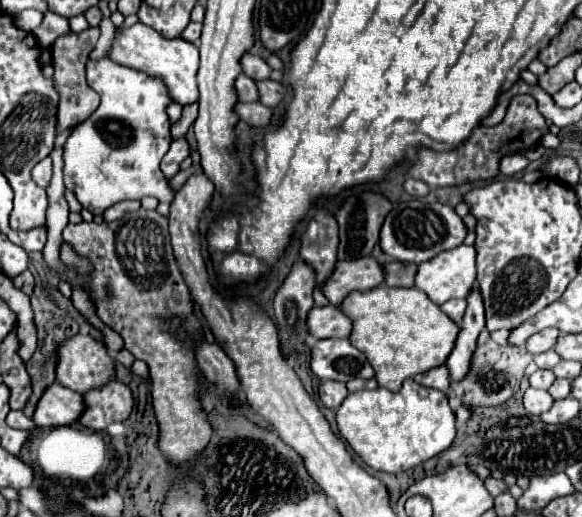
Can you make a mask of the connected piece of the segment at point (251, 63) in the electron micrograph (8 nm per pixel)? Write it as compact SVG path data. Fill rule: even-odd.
M245 54L241 60L243 72L253 80L269 80L271 78L271 66L257 54Z

